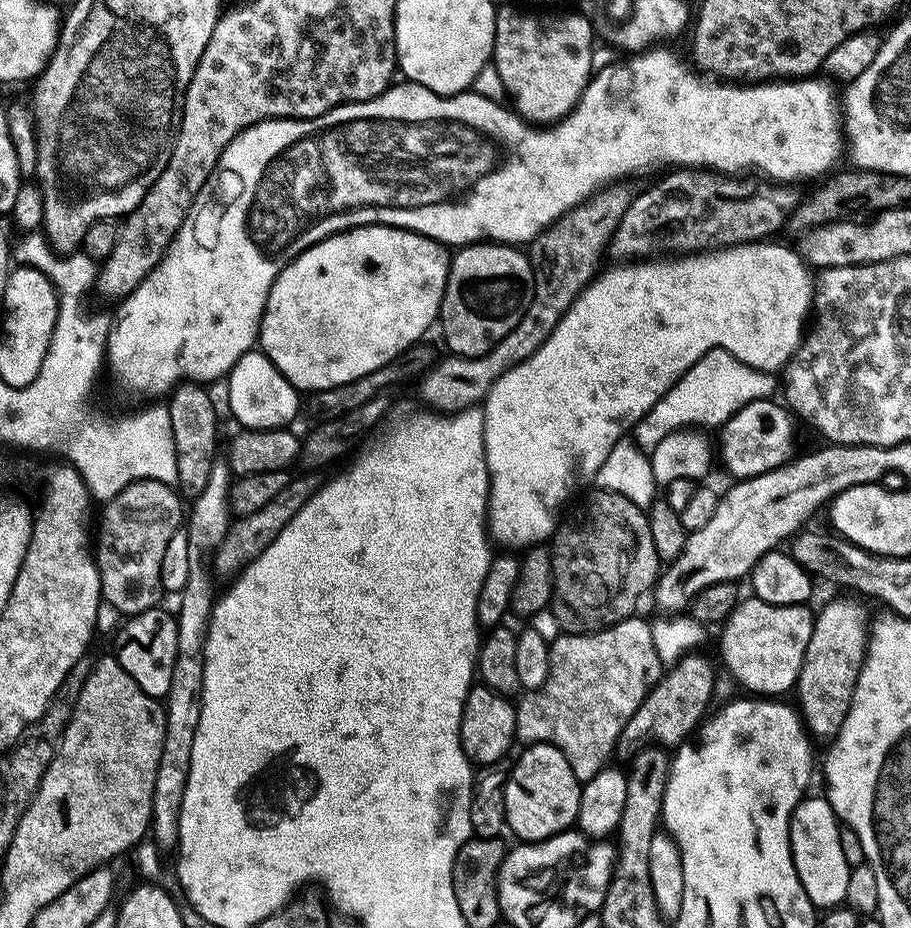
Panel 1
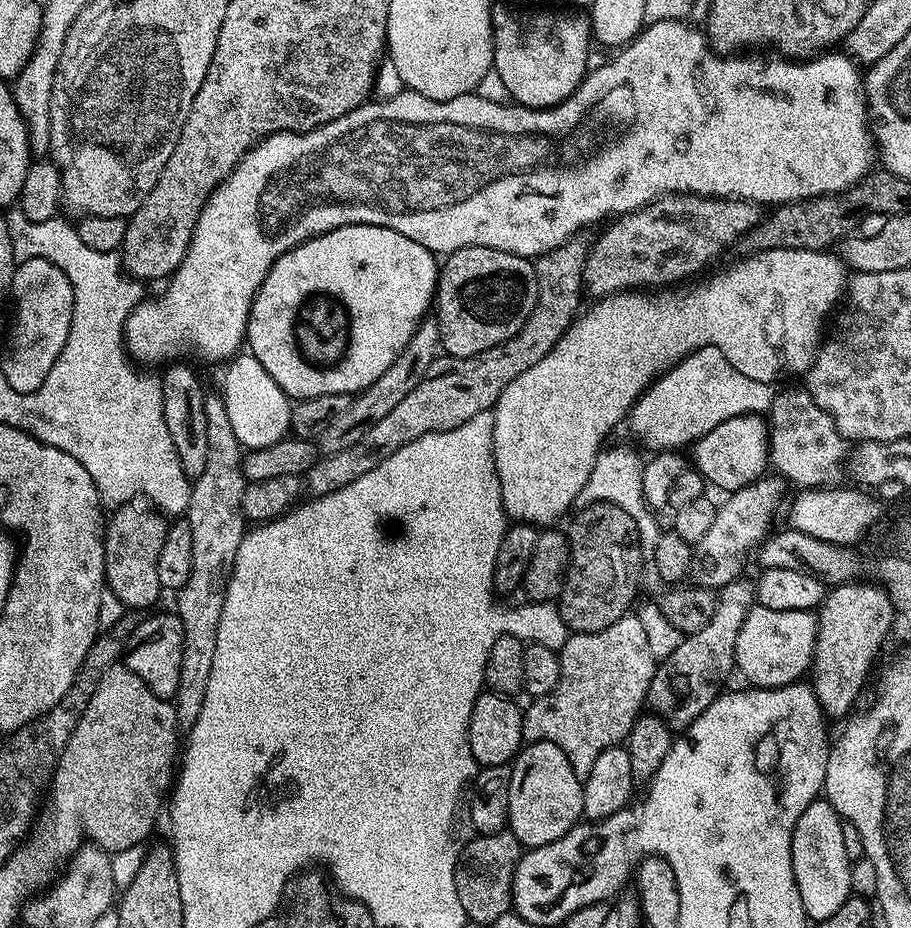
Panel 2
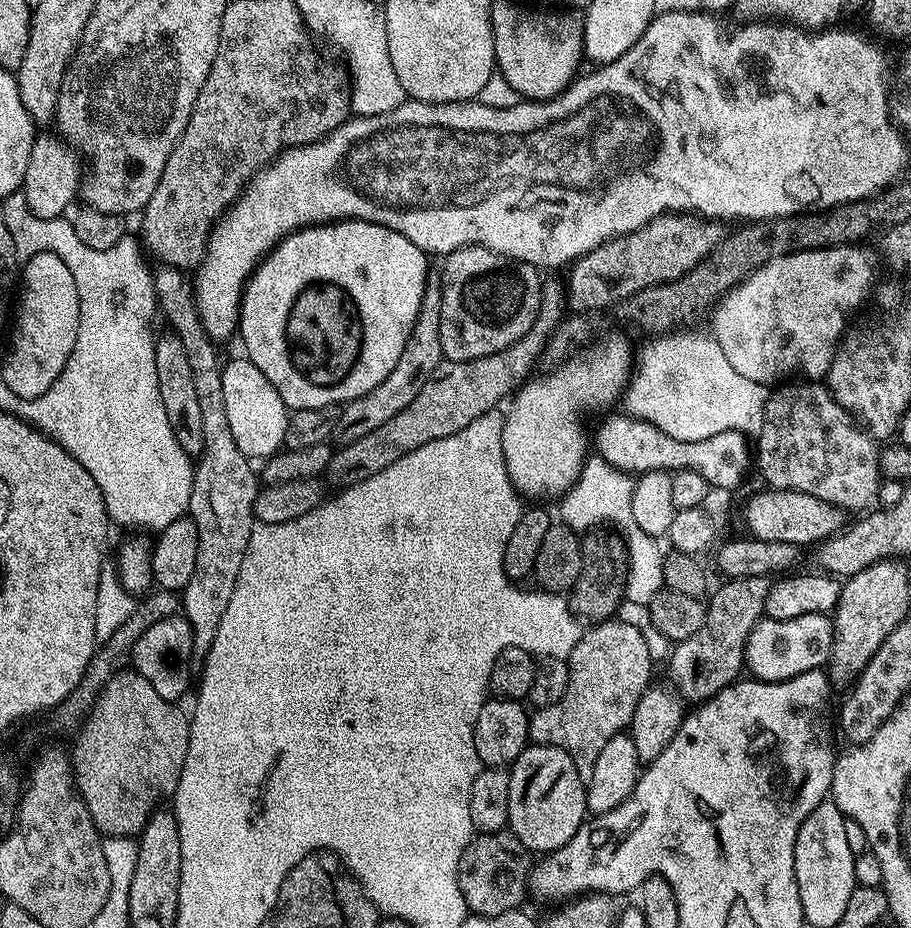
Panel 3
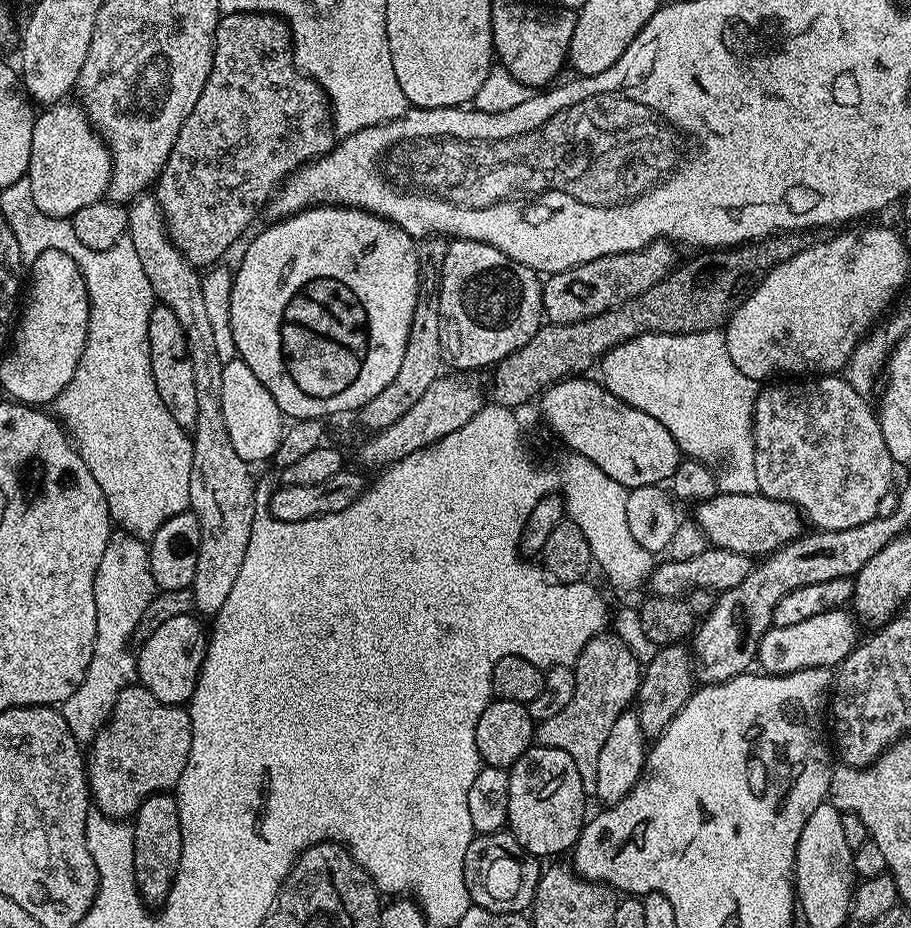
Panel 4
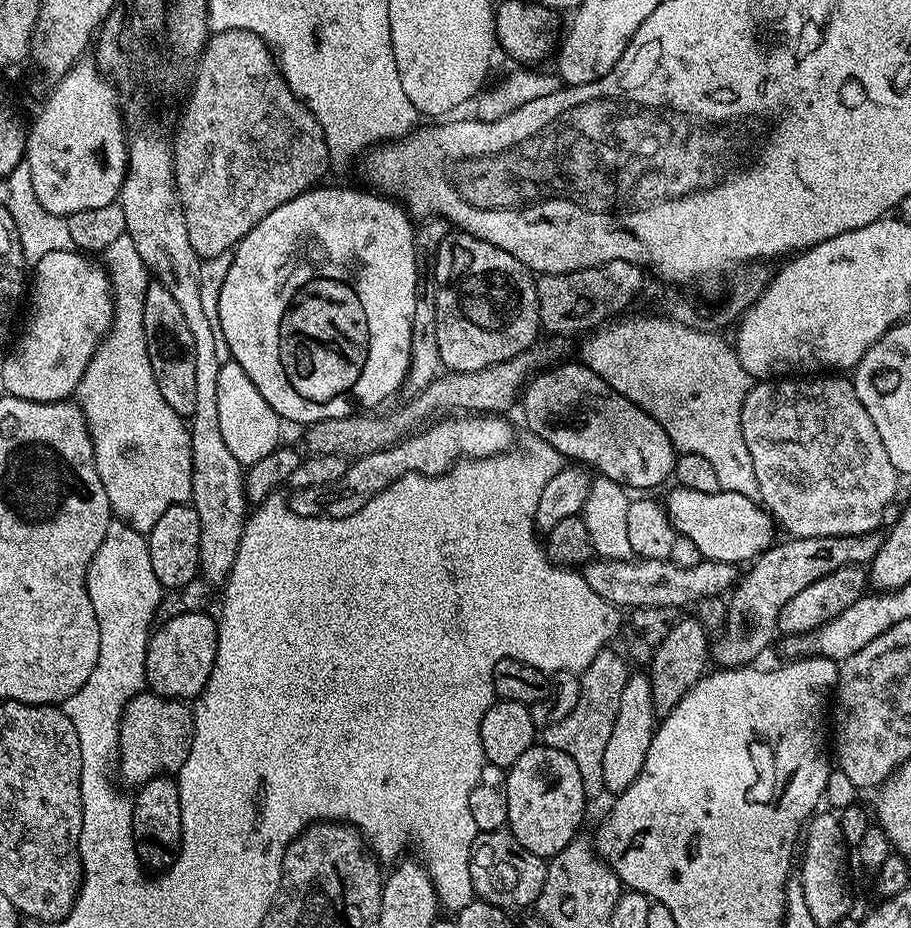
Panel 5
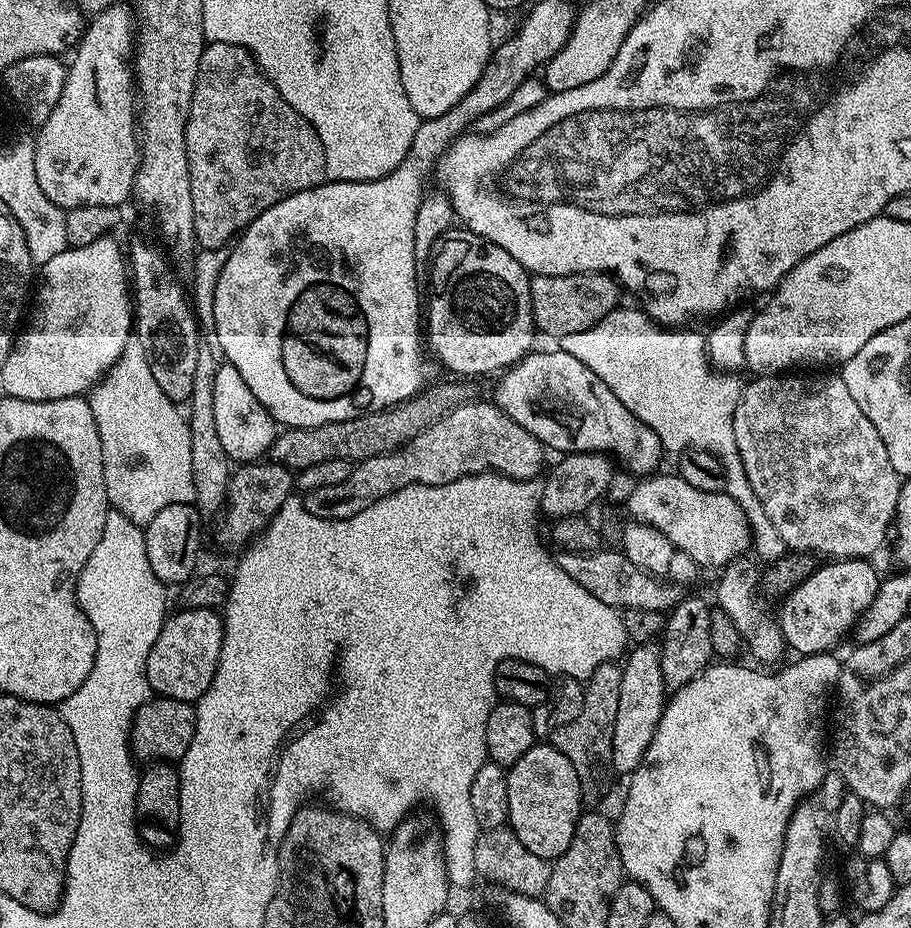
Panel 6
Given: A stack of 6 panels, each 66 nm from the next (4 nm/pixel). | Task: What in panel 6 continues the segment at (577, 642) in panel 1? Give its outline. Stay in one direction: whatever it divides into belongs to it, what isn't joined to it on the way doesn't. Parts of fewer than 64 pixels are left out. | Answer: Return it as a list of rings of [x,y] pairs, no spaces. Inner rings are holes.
[[[613,662],[603,664],[584,684],[582,714],[574,722],[554,730],[550,737],[553,748],[558,749],[574,766],[580,783],[580,799],[585,805],[596,806],[608,792],[608,783],[614,779],[612,771],[612,739],[614,718],[618,718],[618,689],[622,686],[621,665]]]

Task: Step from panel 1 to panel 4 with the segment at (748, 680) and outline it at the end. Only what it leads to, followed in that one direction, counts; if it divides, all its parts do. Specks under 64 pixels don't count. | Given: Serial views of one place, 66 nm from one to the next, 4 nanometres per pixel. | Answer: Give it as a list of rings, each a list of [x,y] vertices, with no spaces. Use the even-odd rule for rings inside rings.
[[[835,608],[814,614],[814,618],[806,618],[806,622],[797,622],[794,626],[773,626],[762,638],[756,651],[759,667],[764,667],[761,669],[773,676],[785,676],[811,668],[835,669],[858,643],[855,623],[857,621],[851,611]]]

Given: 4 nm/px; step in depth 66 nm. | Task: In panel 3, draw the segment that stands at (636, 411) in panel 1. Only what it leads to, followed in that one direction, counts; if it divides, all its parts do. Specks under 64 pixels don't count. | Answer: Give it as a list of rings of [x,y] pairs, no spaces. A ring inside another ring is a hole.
[[[843,244],[837,248],[795,252],[774,258],[730,289],[710,312],[711,335],[715,336],[718,346],[722,346],[730,366],[745,378],[769,386],[789,378],[807,378],[816,382],[827,377],[834,354],[849,327],[848,315],[859,313],[869,303],[877,283],[876,260],[870,249],[860,247],[864,246]],[[610,336],[606,340],[600,341],[596,346],[591,345],[585,350],[579,351],[577,354],[573,354],[564,361],[563,364],[553,367],[552,372],[549,376],[544,376],[538,380],[534,378],[529,379],[527,383],[523,385],[515,393],[514,399],[511,401],[512,409],[507,409],[504,418],[504,430],[502,432],[502,444],[503,444],[503,454],[506,458],[506,468],[512,479],[512,484],[516,488],[516,491],[520,493],[521,497],[528,498],[528,496],[533,496],[533,501],[536,502],[548,502],[548,500],[553,496],[553,498],[559,498],[564,495],[564,493],[570,491],[571,488],[576,484],[576,480],[582,474],[582,470],[586,467],[586,461],[584,460],[588,456],[588,448],[590,452],[590,436],[584,433],[584,424],[580,421],[580,415],[583,414],[584,410],[590,412],[594,411],[595,408],[608,408],[612,403],[619,401],[623,397],[624,389],[628,386],[628,381],[634,371],[634,352],[628,349],[628,340],[624,336]]]

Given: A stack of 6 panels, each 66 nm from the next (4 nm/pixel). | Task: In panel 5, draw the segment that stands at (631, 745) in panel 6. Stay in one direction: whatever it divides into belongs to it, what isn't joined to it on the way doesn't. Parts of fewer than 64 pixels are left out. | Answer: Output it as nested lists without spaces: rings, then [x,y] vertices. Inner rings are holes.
[[[643,671],[631,673],[622,690],[622,702],[618,702],[618,718],[614,718],[614,730],[610,730],[610,739],[606,741],[606,751],[602,754],[602,778],[605,789],[612,794],[625,792],[638,778],[646,762],[646,750],[650,750],[652,733],[658,727],[658,717],[652,705],[650,682]]]

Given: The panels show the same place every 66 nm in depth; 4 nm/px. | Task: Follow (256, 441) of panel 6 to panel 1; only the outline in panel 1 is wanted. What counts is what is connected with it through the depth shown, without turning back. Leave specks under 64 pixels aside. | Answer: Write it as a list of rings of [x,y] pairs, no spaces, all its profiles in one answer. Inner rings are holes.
[[[253,350],[242,354],[238,362],[232,367],[226,377],[228,383],[228,408],[232,411],[234,419],[240,423],[244,430],[271,430],[274,428],[287,429],[288,424],[296,416],[296,411],[301,411],[302,396],[296,387],[266,358],[264,353]]]

